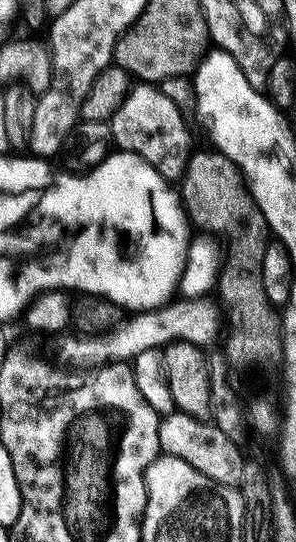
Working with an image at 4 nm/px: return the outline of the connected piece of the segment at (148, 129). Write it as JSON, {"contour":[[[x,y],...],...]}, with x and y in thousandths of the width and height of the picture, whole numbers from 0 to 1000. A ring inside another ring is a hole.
{"contour":[[[490,149],[456,151],[365,225],[372,253],[395,277],[446,279],[456,286],[473,286],[564,334],[611,332],[649,284],[642,242],[628,236],[635,220],[554,175],[534,157]]]}

